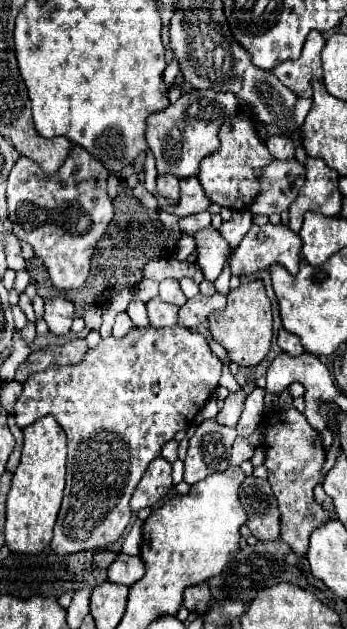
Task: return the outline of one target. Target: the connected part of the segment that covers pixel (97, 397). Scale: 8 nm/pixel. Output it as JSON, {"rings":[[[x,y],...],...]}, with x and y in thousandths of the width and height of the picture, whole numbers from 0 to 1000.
{"rings":[[[421,518],[421,521],[380,521],[357,537],[305,537],[294,541],[271,556],[254,556],[242,572],[231,579],[196,579],[196,582],[144,582],[121,591],[104,591],[92,595],[75,607],[69,607],[69,620],[63,620],[63,630],[52,633],[46,639],[46,671],[58,680],[75,680],[81,674],[104,671],[110,665],[144,658],[161,665],[161,671],[184,680],[190,693],[196,693],[196,750],[190,750],[190,776],[184,776],[184,795],[179,795],[179,808],[173,808],[173,817],[167,817],[167,827],[161,827],[161,836],[156,836],[156,855],[150,855],[150,874],[173,884],[184,881],[219,881],[219,878],[236,878],[236,874],[294,874],[305,871],[311,865],[329,865],[357,839],[369,836],[375,830],[375,789],[392,776],[392,769],[403,766],[403,760],[415,757],[427,738],[461,725],[461,715],[467,709],[501,696],[501,690],[513,684],[536,684],[565,658],[588,649],[588,642],[599,639],[599,633],[617,626],[617,620],[628,617],[628,604],[634,604],[634,595],[640,595],[640,572],[605,556],[594,537],[571,528],[548,528],[542,521],[524,521],[524,518],[490,518],[490,521],[438,521],[438,518]]]}

